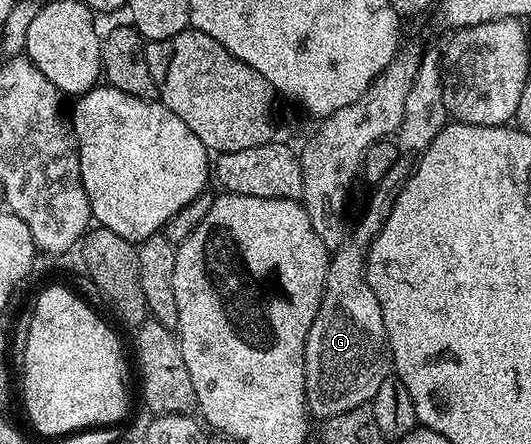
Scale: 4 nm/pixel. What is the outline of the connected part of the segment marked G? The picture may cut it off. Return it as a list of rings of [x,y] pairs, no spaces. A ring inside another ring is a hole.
[[[400,159],[380,179],[376,192],[368,199],[368,208],[356,227],[356,232],[345,238],[341,247],[331,252],[328,261],[328,276],[324,286],[322,305],[314,317],[314,325],[310,325],[310,333],[306,337],[306,349],[304,350],[304,368],[306,369],[306,401],[309,412],[323,421],[334,417],[338,413],[346,413],[355,407],[363,407],[371,404],[378,393],[378,385],[390,377],[390,352],[388,350],[388,334],[382,321],[382,305],[378,305],[378,297],[374,297],[374,289],[370,289],[368,279],[364,275],[364,260],[368,250],[368,244],[386,223],[386,217],[390,215],[390,209],[394,207],[396,194],[402,188],[412,173],[413,160]]]

